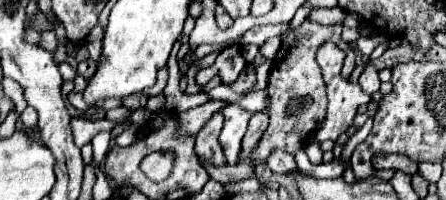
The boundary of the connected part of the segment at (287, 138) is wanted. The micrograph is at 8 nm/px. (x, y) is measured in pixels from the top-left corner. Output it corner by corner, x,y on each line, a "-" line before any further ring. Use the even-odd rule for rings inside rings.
304,20
298,28
290,28
290,24
266,24
266,26
254,26
252,30
244,33
242,45
254,44
260,47
268,38
282,38
282,46
272,60
270,80
268,80
268,94
270,94
270,126
264,132
260,144
254,148
252,162
264,164
272,150
284,150
290,154
296,154
298,148
304,146
308,136
316,132
326,116
326,84
322,80
320,66
316,64
316,50
324,42
334,42
338,48
342,48
346,54
346,62
342,68
342,78
350,78
354,70
354,58
356,52
350,44
342,42
340,38
342,24
318,24
312,20

